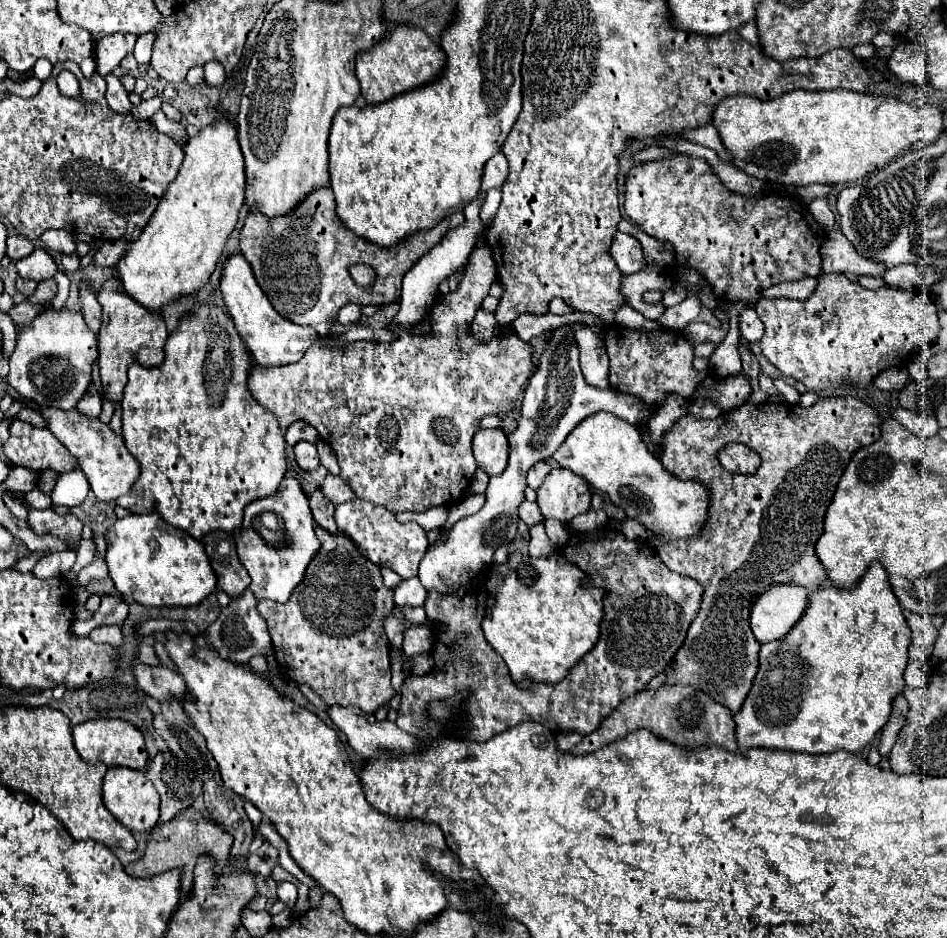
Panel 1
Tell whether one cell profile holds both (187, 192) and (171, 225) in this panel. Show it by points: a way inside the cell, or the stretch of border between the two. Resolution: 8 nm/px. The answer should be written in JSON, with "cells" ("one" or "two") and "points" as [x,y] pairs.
{"cells":"one","points":[[177,209]]}

